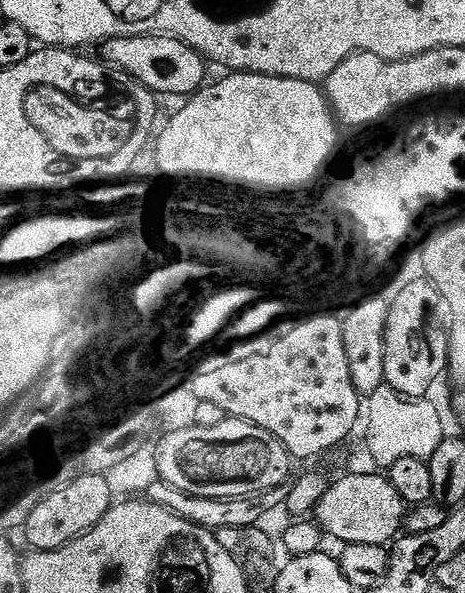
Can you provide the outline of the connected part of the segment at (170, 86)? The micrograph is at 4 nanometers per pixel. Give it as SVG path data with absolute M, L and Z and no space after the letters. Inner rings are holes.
M166 34L110 38L107 42L101 43L100 50L103 54L101 57L115 70L122 70L128 76L132 76L141 86L158 96L161 94L193 96L203 89L207 81L207 59L197 54L191 46L184 44L179 38L169 38Z

